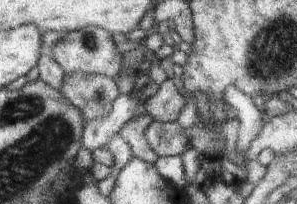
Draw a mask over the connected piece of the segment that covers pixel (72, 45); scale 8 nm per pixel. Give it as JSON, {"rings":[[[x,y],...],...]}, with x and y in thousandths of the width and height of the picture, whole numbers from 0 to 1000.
{"rings":[[[300,127],[249,157],[229,157],[162,255],[175,289],[209,328],[222,373],[239,363],[350,368],[387,387],[411,358],[404,338],[414,270],[391,235],[377,172],[340,137]]]}

